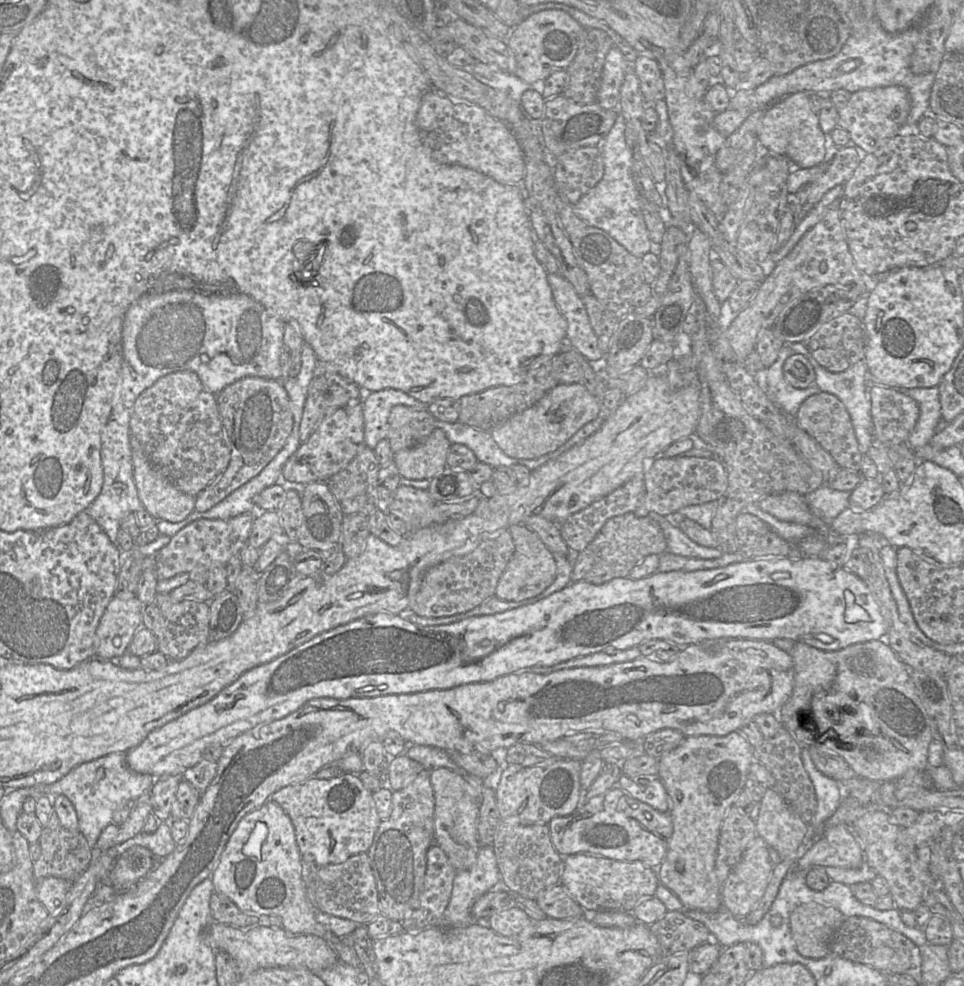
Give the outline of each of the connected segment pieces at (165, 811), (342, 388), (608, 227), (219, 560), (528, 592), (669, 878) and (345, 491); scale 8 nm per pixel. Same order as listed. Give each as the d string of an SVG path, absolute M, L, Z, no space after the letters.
M169 775L157 778L149 790L153 814L159 821L170 820L170 811L182 776Z
M318 360L308 387L306 402L299 427L299 439L307 441L322 419L352 399L360 399L362 389L342 377L335 367Z
M621 113L608 134L596 146L603 160L604 173L596 186L573 205L574 213L590 226L606 232L630 254L640 259L656 249L649 239L641 210L641 199L632 180L632 154L626 144L625 123Z
M244 513L229 519L200 519L194 521L171 537L169 543L164 546L155 555L156 576L157 579L165 580L170 579L182 573L190 573L197 567L210 567L225 566L228 561L239 554L240 550L247 543L253 522L256 518L256 513Z
M512 525L508 531L512 536L515 550L499 579L494 596L504 601L522 601L538 596L552 584L556 577L553 553L526 525Z
M740 731L725 736L685 737L678 747L658 759L658 778L670 799L673 833L656 874L659 882L674 893L686 909L711 913L722 906L721 887L714 872L720 829L728 809L744 788L753 761L753 747Z
M364 446L344 469L326 481L329 490L344 515L360 513L369 516L378 509L376 487L380 469L381 467L374 450Z

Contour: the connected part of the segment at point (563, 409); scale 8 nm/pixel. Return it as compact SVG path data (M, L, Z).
M560 383L536 404L511 416L490 433L507 456L516 459L536 459L555 451L585 424L596 419L602 410L600 399L591 395L581 383Z

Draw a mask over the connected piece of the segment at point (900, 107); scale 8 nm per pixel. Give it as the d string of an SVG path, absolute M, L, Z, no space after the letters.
M888 86L874 89L859 90L851 94L847 104L837 110L837 125L846 130L850 141L860 147L866 153L872 153L885 144L890 138L898 134L898 130L906 124L911 107L910 96L906 88L902 86Z

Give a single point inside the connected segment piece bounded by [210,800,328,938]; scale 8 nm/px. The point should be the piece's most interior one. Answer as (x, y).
(259, 870)

